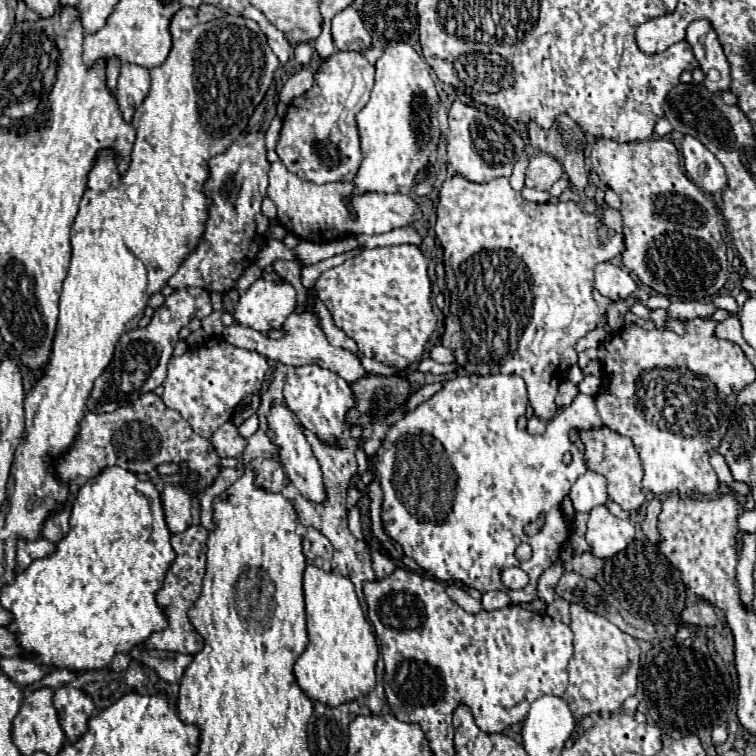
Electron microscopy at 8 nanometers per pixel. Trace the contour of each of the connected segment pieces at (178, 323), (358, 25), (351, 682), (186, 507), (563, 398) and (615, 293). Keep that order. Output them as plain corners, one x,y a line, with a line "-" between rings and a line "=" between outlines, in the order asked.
183,288
175,290
171,296
167,296
165,306
155,310
155,316
147,328
137,328
131,332
125,332
115,348
115,358
107,366
107,370
95,380
95,388
89,396
87,408
95,414
101,412
113,412
127,402
139,398
141,394
147,394
163,384
167,374
167,362
171,360
173,348
179,342
179,330
189,324
193,317
202,320
213,311
209,292
203,288
=
353,6
345,8
333,18
333,42
339,50
355,52
363,52
371,46
371,36
=
307,566
303,572
303,594
309,644
293,668
299,688
325,706
339,706
373,692
379,648
359,606
353,582
341,574
=
165,486
161,492
163,508
167,526
173,534
183,532
191,526
191,508
193,508
193,496
183,490
181,486
=
565,380
565,382
559,386
559,394
557,394
557,398
555,398
555,404
557,404
559,408
565,408
565,406
569,406
569,404
575,400
577,394
579,394
577,386
575,386
573,382
=
603,262
595,266
595,288
611,300
625,300
629,294
635,292
637,284
621,266

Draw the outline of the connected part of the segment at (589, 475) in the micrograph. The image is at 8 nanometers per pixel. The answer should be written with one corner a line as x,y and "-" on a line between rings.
587,470
583,476
579,476
569,492
575,512
591,512
595,506
601,506
607,500
607,480

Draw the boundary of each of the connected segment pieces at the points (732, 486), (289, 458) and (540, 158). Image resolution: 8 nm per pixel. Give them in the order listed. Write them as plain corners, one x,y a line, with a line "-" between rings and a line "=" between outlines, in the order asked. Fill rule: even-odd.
715,453
710,457
709,461
718,476
718,480
725,484
730,490
737,492
737,494
747,494
747,492
749,492
749,488
747,488
745,484
741,484
741,482
737,482
733,479
723,456
=
273,406
269,412
269,438
281,448
281,462
283,468
291,480
291,484
311,502
323,504
323,480
321,480
321,470
317,458
311,454
311,446
305,440
295,416
291,414
289,408
285,406
=
541,152
541,154
533,156
531,162
529,162
529,166
527,166
525,186
527,186
527,188
533,188
533,190
547,190
547,192
549,192
551,186
553,186
561,176
563,176
561,164
559,164
553,156

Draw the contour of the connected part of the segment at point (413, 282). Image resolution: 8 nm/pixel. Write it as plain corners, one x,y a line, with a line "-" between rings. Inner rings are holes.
419,246
363,250
341,266
323,272
315,282
315,292
331,310
335,326
353,338
365,356
407,370
423,360
437,328
427,268
429,258

